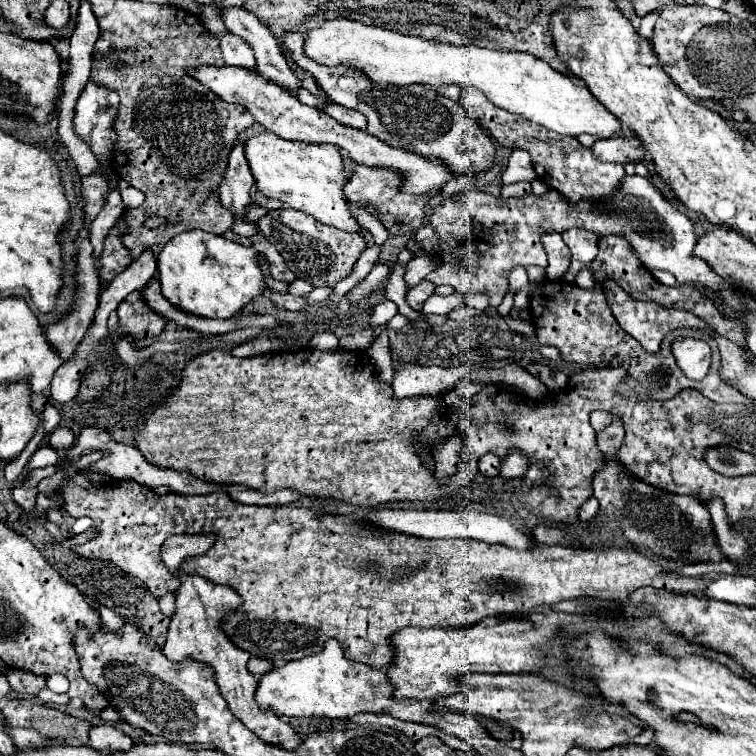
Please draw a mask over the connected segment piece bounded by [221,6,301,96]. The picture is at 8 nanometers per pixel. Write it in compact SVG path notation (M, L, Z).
M237 6L221 8L221 20L225 22L229 32L239 34L251 44L259 74L263 78L269 78L271 82L275 82L289 94L297 96L297 90L301 86L299 78L293 74L289 64L285 62L287 58L283 56L279 42L271 36L269 28L263 26L253 12L245 8L237 8Z

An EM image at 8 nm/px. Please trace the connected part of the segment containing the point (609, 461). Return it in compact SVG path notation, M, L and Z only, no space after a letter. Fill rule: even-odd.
M611 414L611 424L597 432L597 448L603 454L603 466L593 478L595 498L599 500L599 522L617 520L621 524L623 536L637 550L651 550L663 562L721 562L727 556L723 554L717 534L711 524L711 516L703 504L699 504L693 496L681 496L647 484L627 472L627 468L619 462L617 452L623 444L625 428L617 414Z

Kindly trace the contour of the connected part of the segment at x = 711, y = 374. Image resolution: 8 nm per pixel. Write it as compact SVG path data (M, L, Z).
M711 346L711 350L713 350L713 358L711 358L711 368L709 368L707 376L703 380L693 380L691 388L697 388L703 396L707 396L713 402L743 402L745 396L737 388L731 388L721 382L719 350L717 350L717 346Z

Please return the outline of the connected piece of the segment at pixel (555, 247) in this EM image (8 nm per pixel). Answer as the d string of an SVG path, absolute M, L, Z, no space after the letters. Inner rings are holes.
M551 232L551 234L543 234L543 248L547 252L547 258L549 258L549 266L547 266L547 278L551 280L561 280L563 278L563 272L569 268L569 260L571 260L571 254L569 254L569 248L567 244L563 242L561 234L559 232Z

